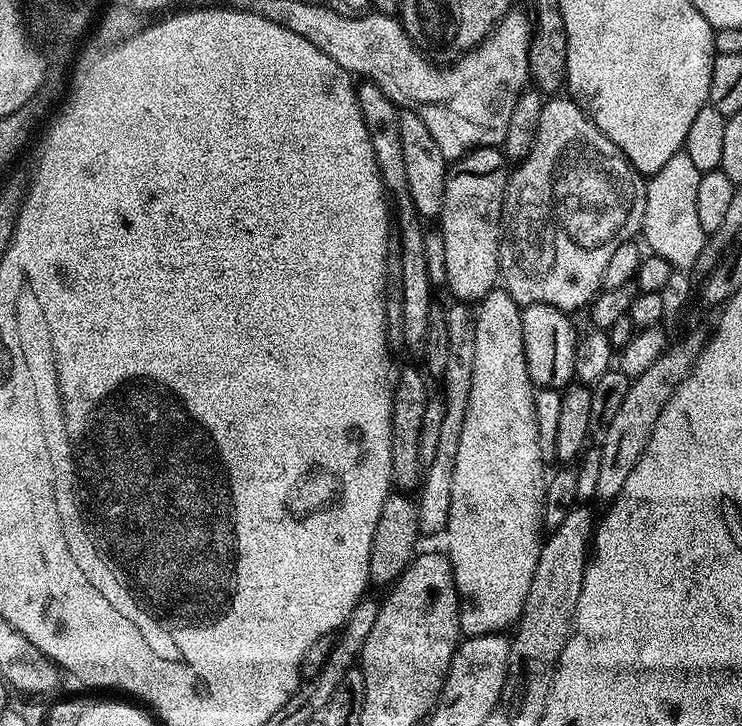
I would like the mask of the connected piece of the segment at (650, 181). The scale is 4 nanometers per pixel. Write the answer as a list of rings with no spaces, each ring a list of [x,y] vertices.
[[[678,151],[660,172],[647,177],[646,210],[644,211],[643,243],[649,244],[655,255],[666,258],[673,269],[697,267],[697,260],[706,241],[706,234],[698,223],[698,182],[701,172],[694,161]]]

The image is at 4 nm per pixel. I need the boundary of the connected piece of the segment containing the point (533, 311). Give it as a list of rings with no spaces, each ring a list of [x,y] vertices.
[[[530,304],[521,311],[522,346],[526,354],[528,376],[537,389],[554,388],[563,390],[573,383],[576,375],[574,358],[578,331],[572,325],[569,313],[549,304]]]

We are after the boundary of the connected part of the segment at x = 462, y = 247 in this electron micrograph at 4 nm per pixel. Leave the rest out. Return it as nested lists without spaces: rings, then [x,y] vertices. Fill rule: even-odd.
[[[499,147],[474,148],[449,167],[446,194],[438,217],[438,231],[446,246],[447,291],[452,291],[457,301],[479,302],[500,280],[500,241],[504,215],[504,191],[510,175],[506,157]]]

